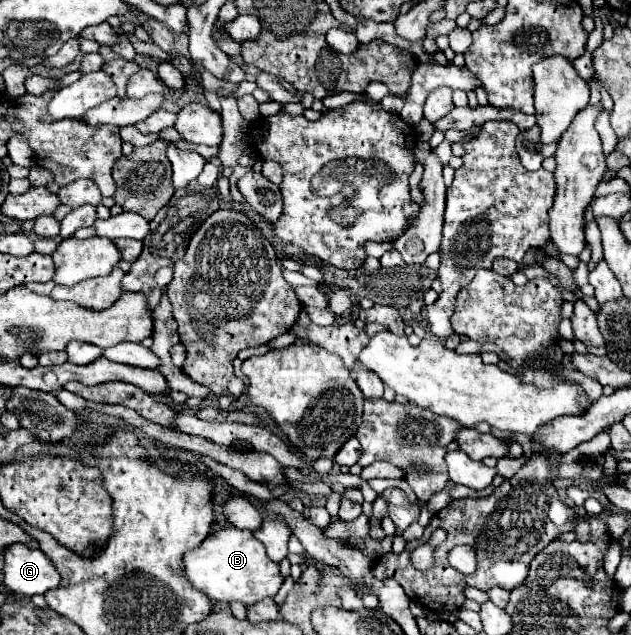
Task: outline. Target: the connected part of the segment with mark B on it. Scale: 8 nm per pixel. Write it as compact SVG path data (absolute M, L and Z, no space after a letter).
M235 527L213 531L197 549L187 551L183 557L183 573L187 581L211 601L239 601L247 607L265 597L273 597L283 583L279 565L269 561L265 547L253 537L251 531L239 531Z

